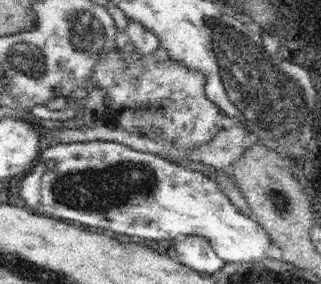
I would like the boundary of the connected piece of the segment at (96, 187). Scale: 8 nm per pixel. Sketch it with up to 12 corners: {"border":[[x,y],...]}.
{"border":[[111,140],[42,145],[23,205],[228,264],[267,234],[205,173]]}

